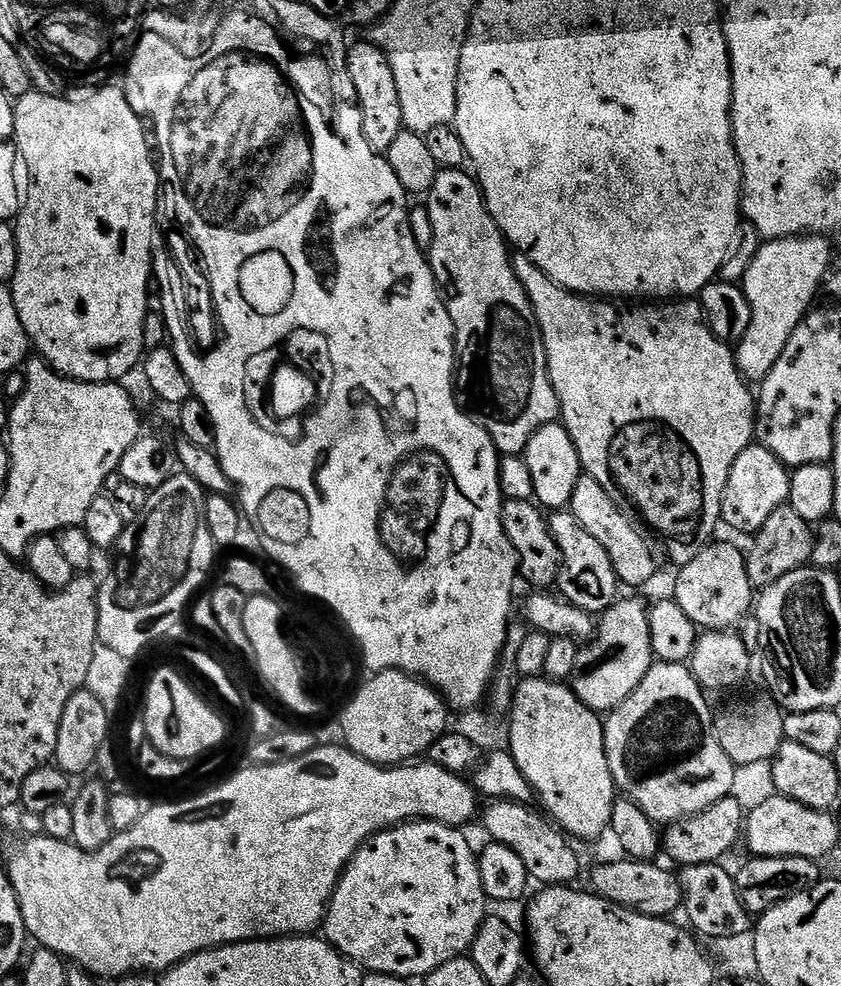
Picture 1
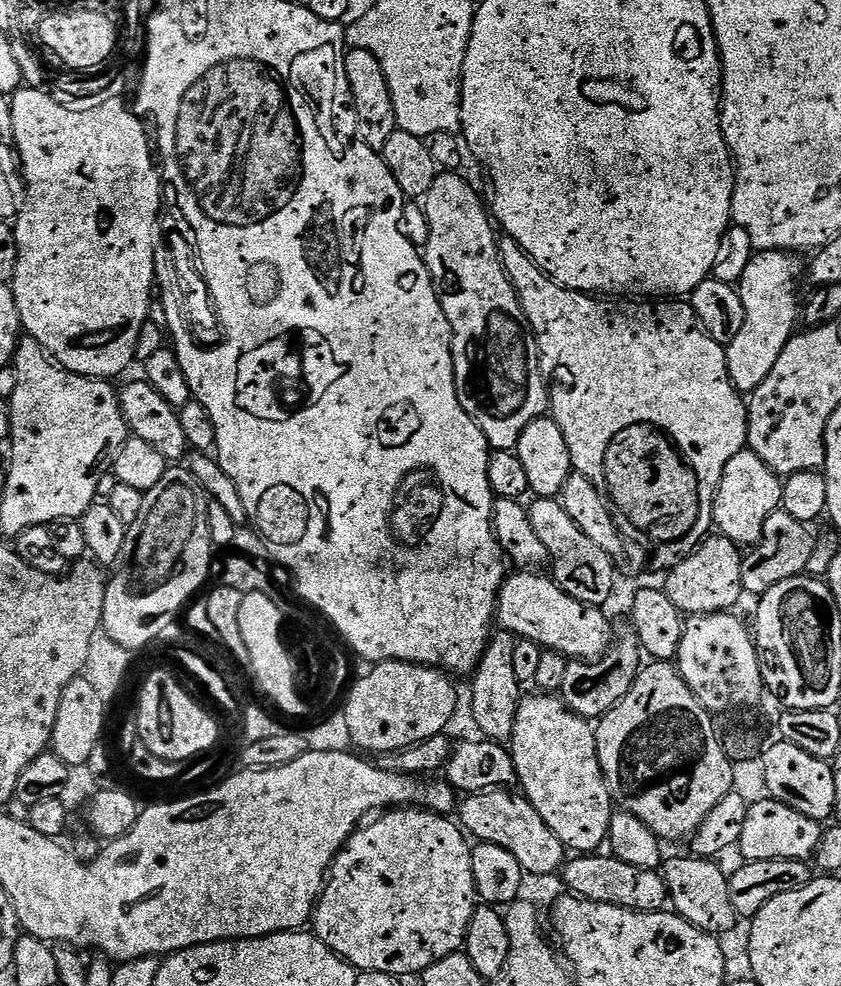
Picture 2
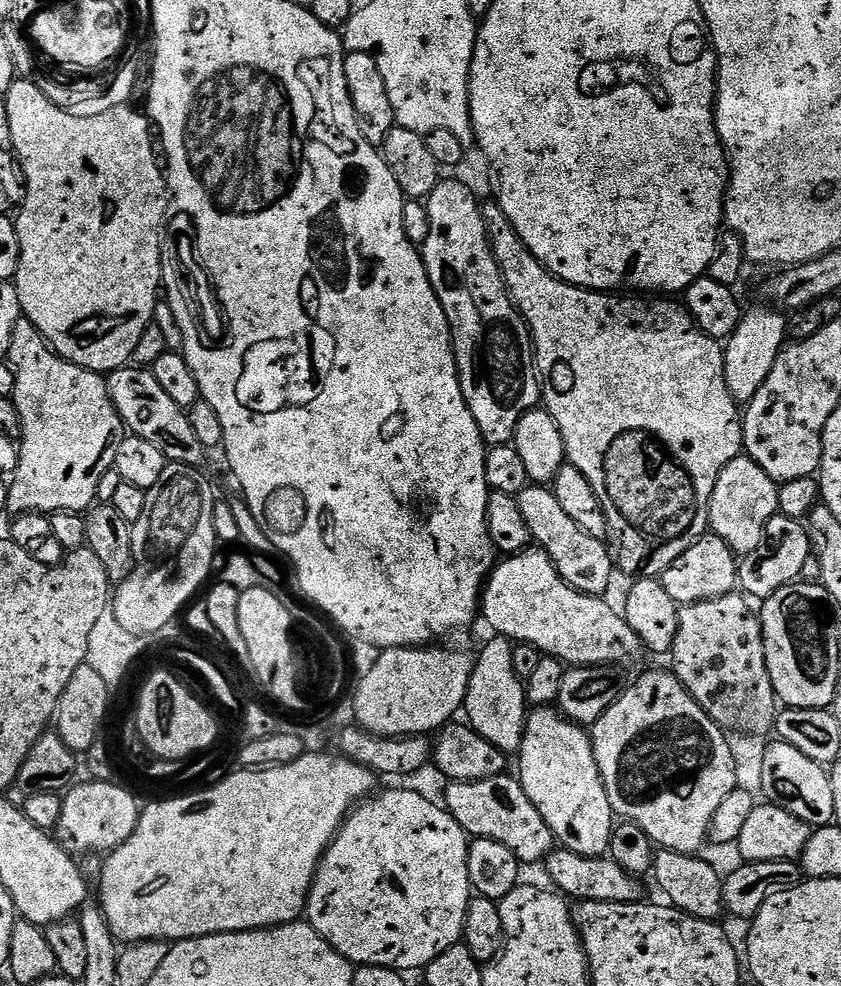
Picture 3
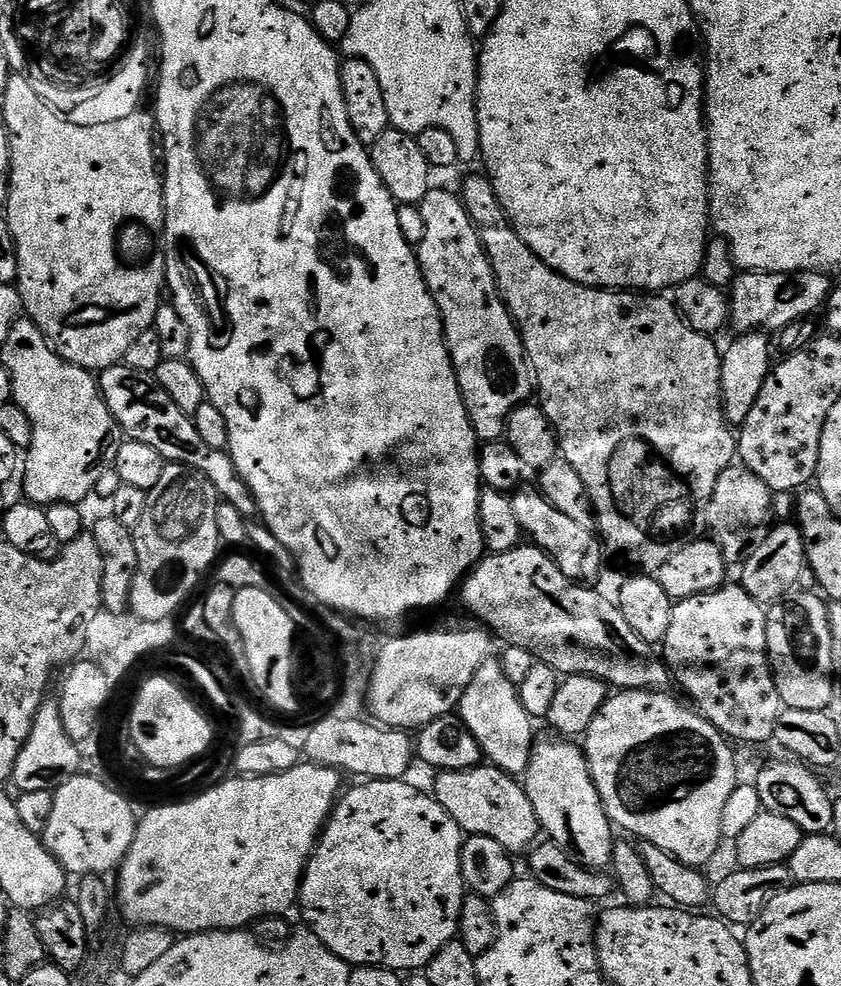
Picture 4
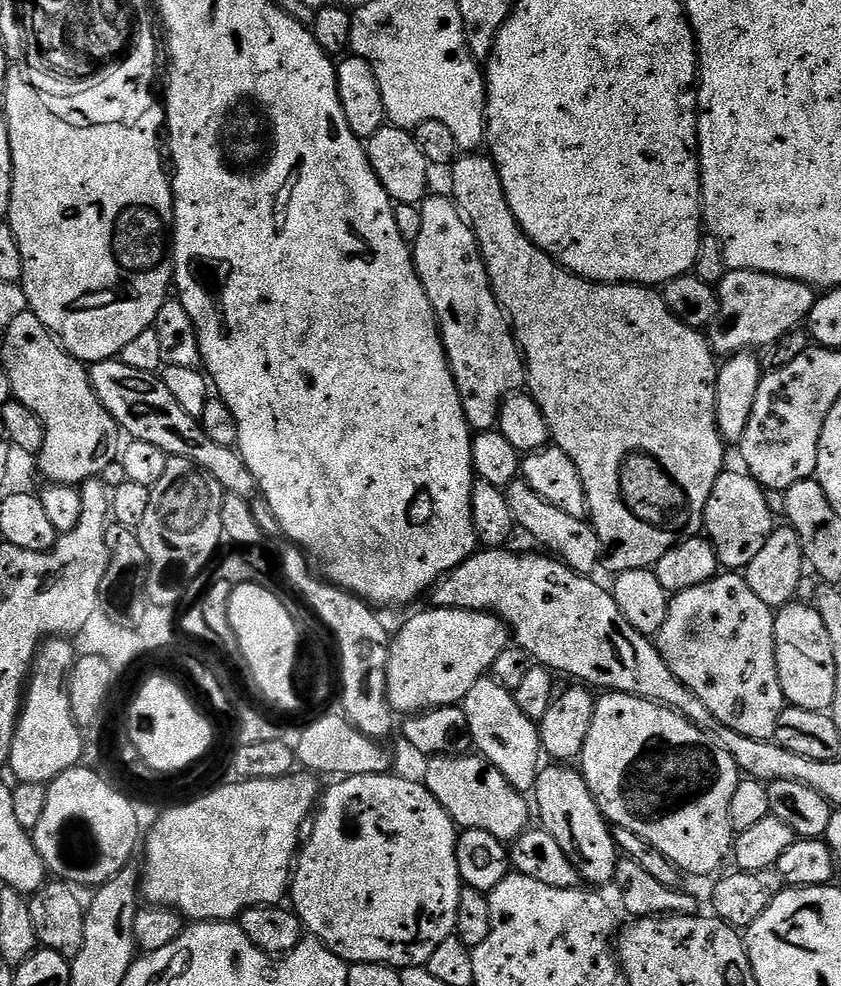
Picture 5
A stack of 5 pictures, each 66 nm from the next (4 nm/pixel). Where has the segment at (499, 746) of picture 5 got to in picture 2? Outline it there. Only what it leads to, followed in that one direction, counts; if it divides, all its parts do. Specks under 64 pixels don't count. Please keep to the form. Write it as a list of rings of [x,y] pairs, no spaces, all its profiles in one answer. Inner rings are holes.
[[[500,630],[497,633],[489,639],[488,648],[472,676],[472,714],[475,724],[487,739],[504,742],[512,736],[517,706],[522,699],[522,686],[515,677],[514,669],[514,653],[518,638],[512,632]]]

